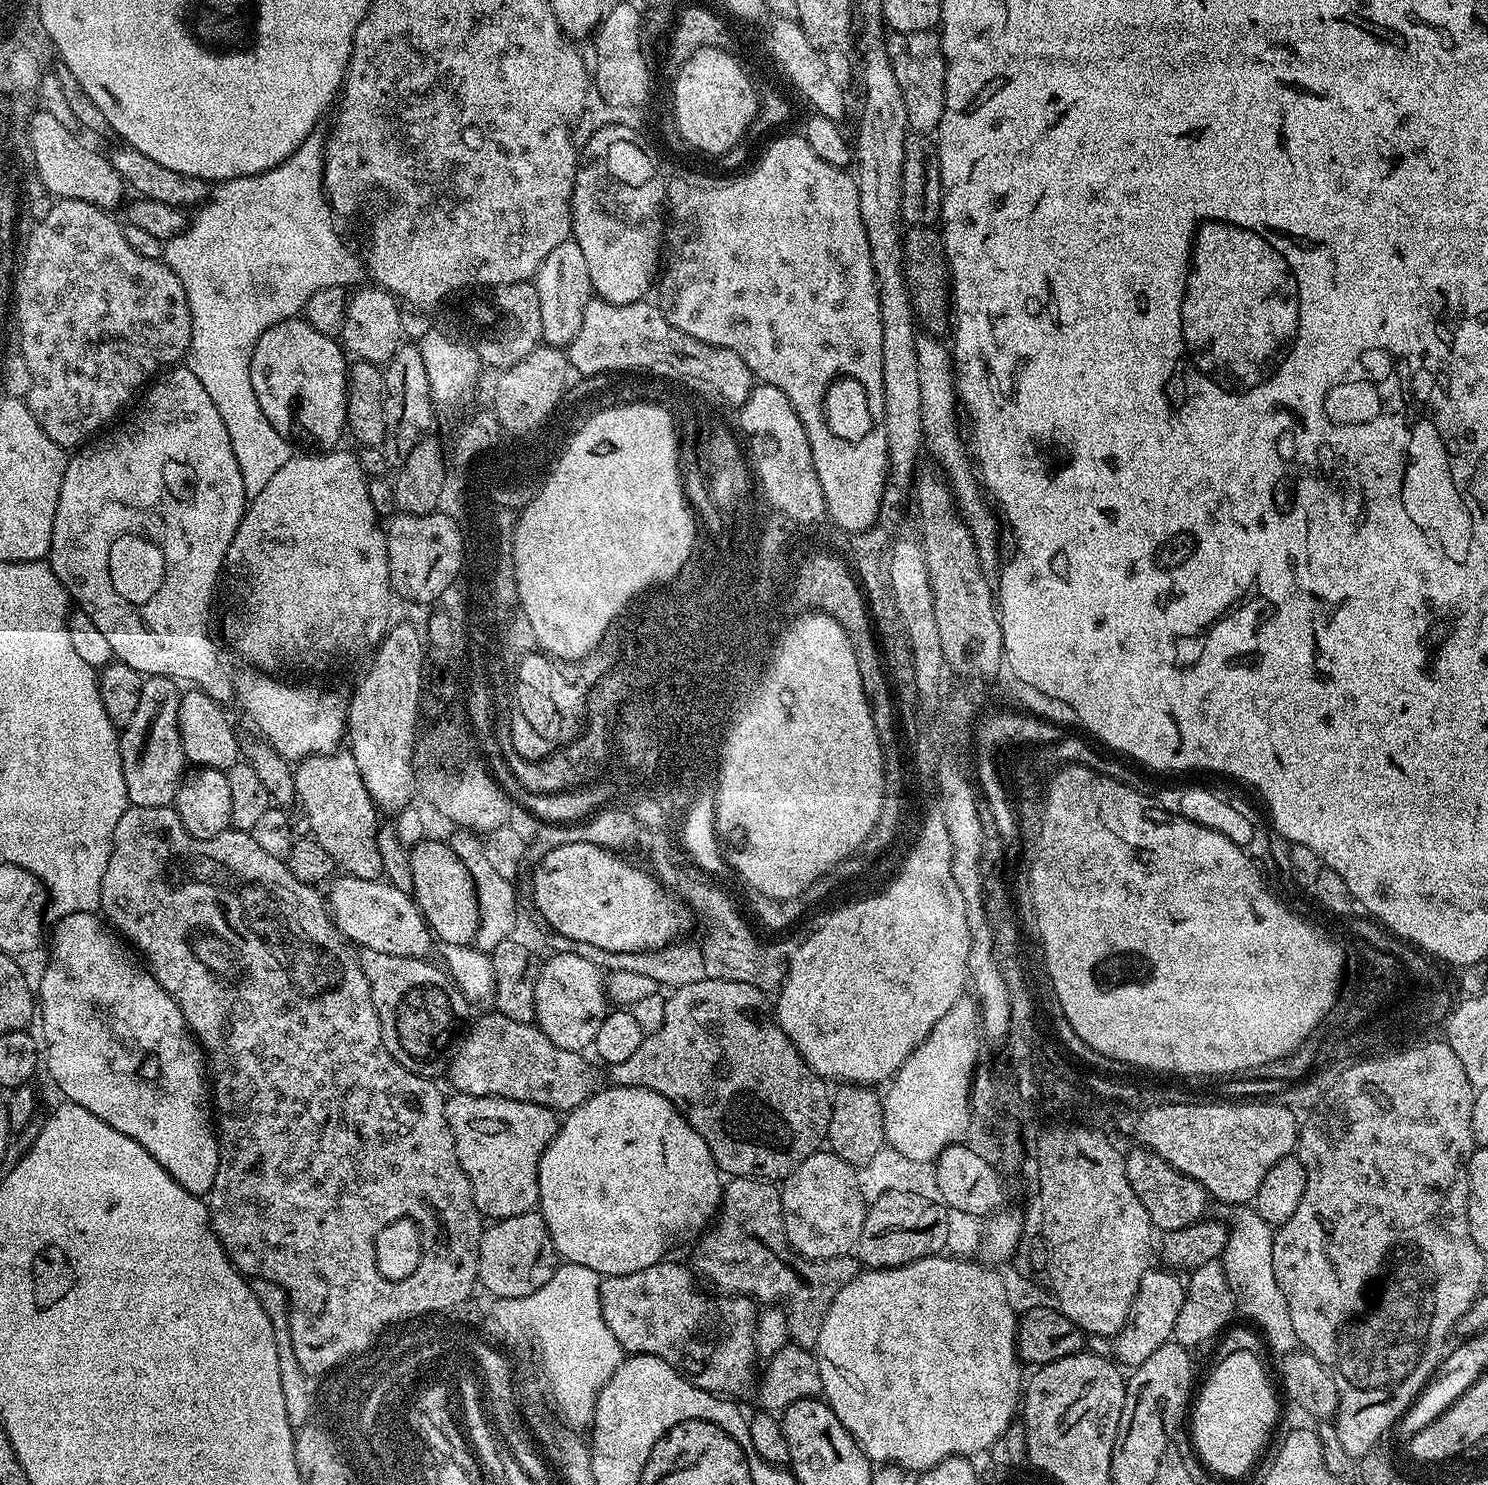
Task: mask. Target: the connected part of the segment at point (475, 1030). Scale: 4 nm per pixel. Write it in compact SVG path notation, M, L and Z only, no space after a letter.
M489 1012L489 1016L482 1017L451 1053L448 1080L453 1093L501 1096L567 1114L597 1091L600 1076L583 1051L571 1052L554 1045L535 1023L514 1022L514 1018L506 1018L501 1012Z

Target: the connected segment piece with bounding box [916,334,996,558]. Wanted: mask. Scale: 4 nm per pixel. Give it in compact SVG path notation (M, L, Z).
M932 334L917 335L916 345L918 346L918 378L922 385L922 426L927 451L929 453L932 451L936 455L937 462L944 467L942 472L951 487L952 495L956 497L958 511L964 517L964 523L967 524L968 529L971 530L981 557L988 558L988 555L996 548L996 524L992 521L987 506L984 505L985 497L974 475L965 437L964 440L960 437L960 428L956 425L958 397L949 345L945 341L943 344L940 338Z

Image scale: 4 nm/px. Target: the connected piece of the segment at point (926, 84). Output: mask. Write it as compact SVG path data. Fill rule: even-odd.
M935 31L892 32L889 37L887 50L906 104L908 127L916 134L935 133L942 122L946 94L946 62L940 37Z

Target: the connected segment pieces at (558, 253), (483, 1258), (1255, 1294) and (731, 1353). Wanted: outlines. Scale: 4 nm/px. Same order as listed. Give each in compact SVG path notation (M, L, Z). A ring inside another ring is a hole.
M569 238L550 252L536 272L534 285L541 302L542 339L549 347L567 347L582 324L582 315L592 298L592 284L582 249Z
M539 1211L518 1214L514 1218L489 1223L480 1233L478 1254L479 1287L485 1288L497 1301L513 1300L534 1294L550 1282L558 1267L558 1253Z
M1236 1206L1226 1217L1230 1225L1228 1241L1222 1255L1225 1278L1235 1295L1239 1315L1253 1320L1264 1331L1264 1340L1279 1354L1297 1351L1298 1341L1294 1334L1294 1321L1290 1318L1290 1306L1282 1298L1282 1290L1274 1278L1272 1265L1273 1225L1262 1222L1257 1212L1248 1206Z
M665 1258L659 1264L646 1266L646 1270L634 1270L634 1274L605 1276L601 1279L602 1318L606 1326L610 1326L610 1334L618 1338L620 1347L625 1353L662 1358L702 1390L717 1394L746 1391L752 1384L752 1363L757 1363L758 1360L756 1355L757 1305L750 1296L720 1294L715 1300L714 1297L699 1292L696 1289L697 1277L693 1269L683 1268L680 1264L671 1264L670 1261L671 1259Z

